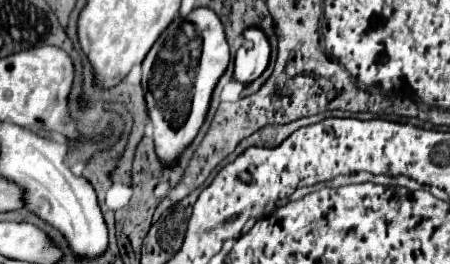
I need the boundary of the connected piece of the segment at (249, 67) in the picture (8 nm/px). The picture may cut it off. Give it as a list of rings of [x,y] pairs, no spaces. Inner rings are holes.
[[[250,27],[244,31],[244,39],[252,43],[252,47],[240,47],[234,57],[234,79],[240,83],[250,83],[258,79],[270,63],[270,41],[266,33],[258,27]]]

